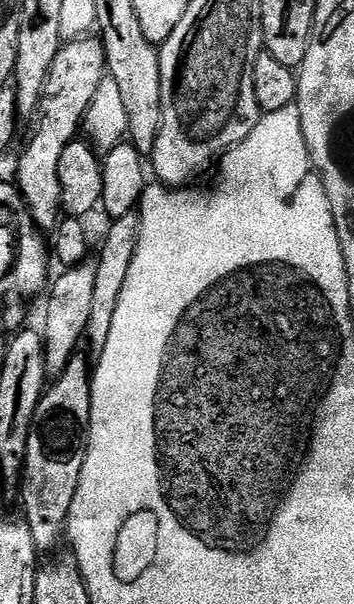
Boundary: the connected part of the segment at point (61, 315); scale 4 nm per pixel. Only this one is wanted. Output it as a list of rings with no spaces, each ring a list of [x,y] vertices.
[[[88,259],[80,265],[72,265],[62,270],[59,278],[49,285],[51,298],[47,301],[47,318],[41,324],[45,363],[52,378],[60,377],[71,357],[76,356],[75,347],[86,338],[89,314],[93,307],[93,279],[97,279],[94,260]]]

